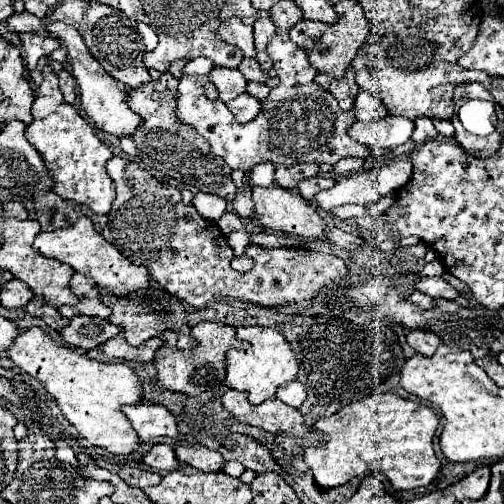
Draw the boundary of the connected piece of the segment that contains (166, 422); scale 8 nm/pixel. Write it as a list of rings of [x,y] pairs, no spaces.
[[[139,402],[135,406],[123,406],[123,414],[129,418],[141,442],[151,442],[157,436],[175,438],[179,434],[173,414],[159,404]]]

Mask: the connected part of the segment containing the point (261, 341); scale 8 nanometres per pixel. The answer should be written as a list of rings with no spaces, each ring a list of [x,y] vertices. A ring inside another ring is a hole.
[[[247,326],[247,328],[237,328],[237,336],[245,342],[251,344],[249,350],[229,350],[227,352],[227,384],[229,388],[235,390],[247,390],[249,400],[253,404],[261,404],[269,398],[275,396],[277,388],[285,382],[295,380],[299,364],[297,358],[289,346],[289,342],[283,338],[281,332],[271,330],[271,328],[259,328],[259,326]]]

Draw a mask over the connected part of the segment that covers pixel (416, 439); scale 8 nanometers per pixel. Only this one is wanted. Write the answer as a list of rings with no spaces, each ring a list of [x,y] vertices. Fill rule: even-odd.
[[[369,394],[327,416],[327,422],[337,422],[337,430],[323,432],[329,436],[327,444],[305,450],[305,462],[319,486],[343,486],[353,478],[381,472],[395,490],[413,490],[431,484],[439,472],[441,464],[433,452],[439,416],[421,402],[395,394]]]

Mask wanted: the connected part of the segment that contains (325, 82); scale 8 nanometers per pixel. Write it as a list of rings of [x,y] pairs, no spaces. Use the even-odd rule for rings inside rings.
[[[349,68],[343,78],[331,78],[329,74],[319,72],[317,78],[315,78],[315,82],[335,96],[335,100],[341,106],[341,110],[351,110],[353,108],[355,96],[359,92],[359,86],[355,82],[355,70],[353,68]]]

